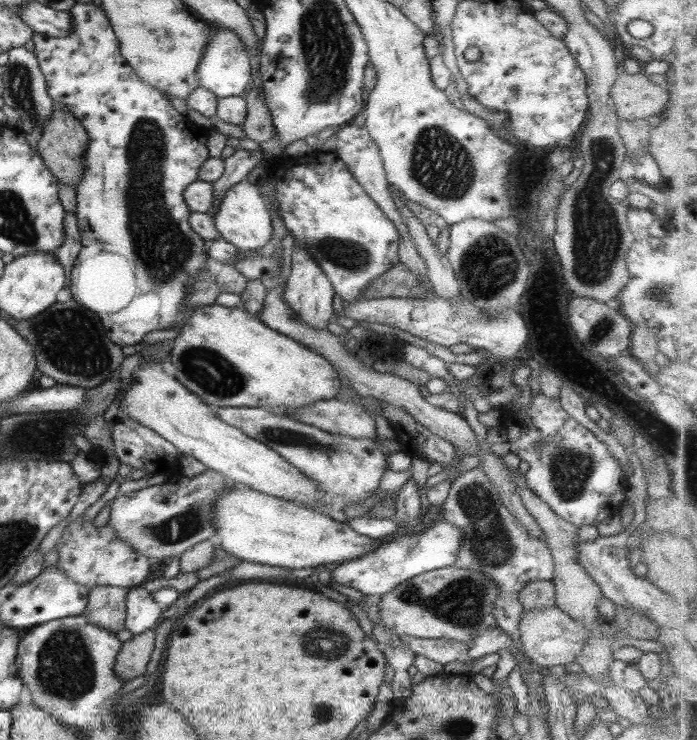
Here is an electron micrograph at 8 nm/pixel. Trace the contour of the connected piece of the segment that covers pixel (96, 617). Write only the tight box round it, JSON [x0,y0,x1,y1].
[83,586,128,634]

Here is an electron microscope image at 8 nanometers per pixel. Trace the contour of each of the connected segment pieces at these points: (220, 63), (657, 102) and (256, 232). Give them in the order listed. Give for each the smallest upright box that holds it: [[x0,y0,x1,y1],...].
[[196,21,252,98],[610,72,670,121],[214,180,273,251]]

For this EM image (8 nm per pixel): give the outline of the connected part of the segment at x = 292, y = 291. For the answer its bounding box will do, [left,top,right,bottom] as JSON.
[284,247,337,329]

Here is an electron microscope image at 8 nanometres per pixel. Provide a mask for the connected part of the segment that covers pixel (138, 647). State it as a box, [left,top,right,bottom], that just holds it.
[114,628,155,682]

